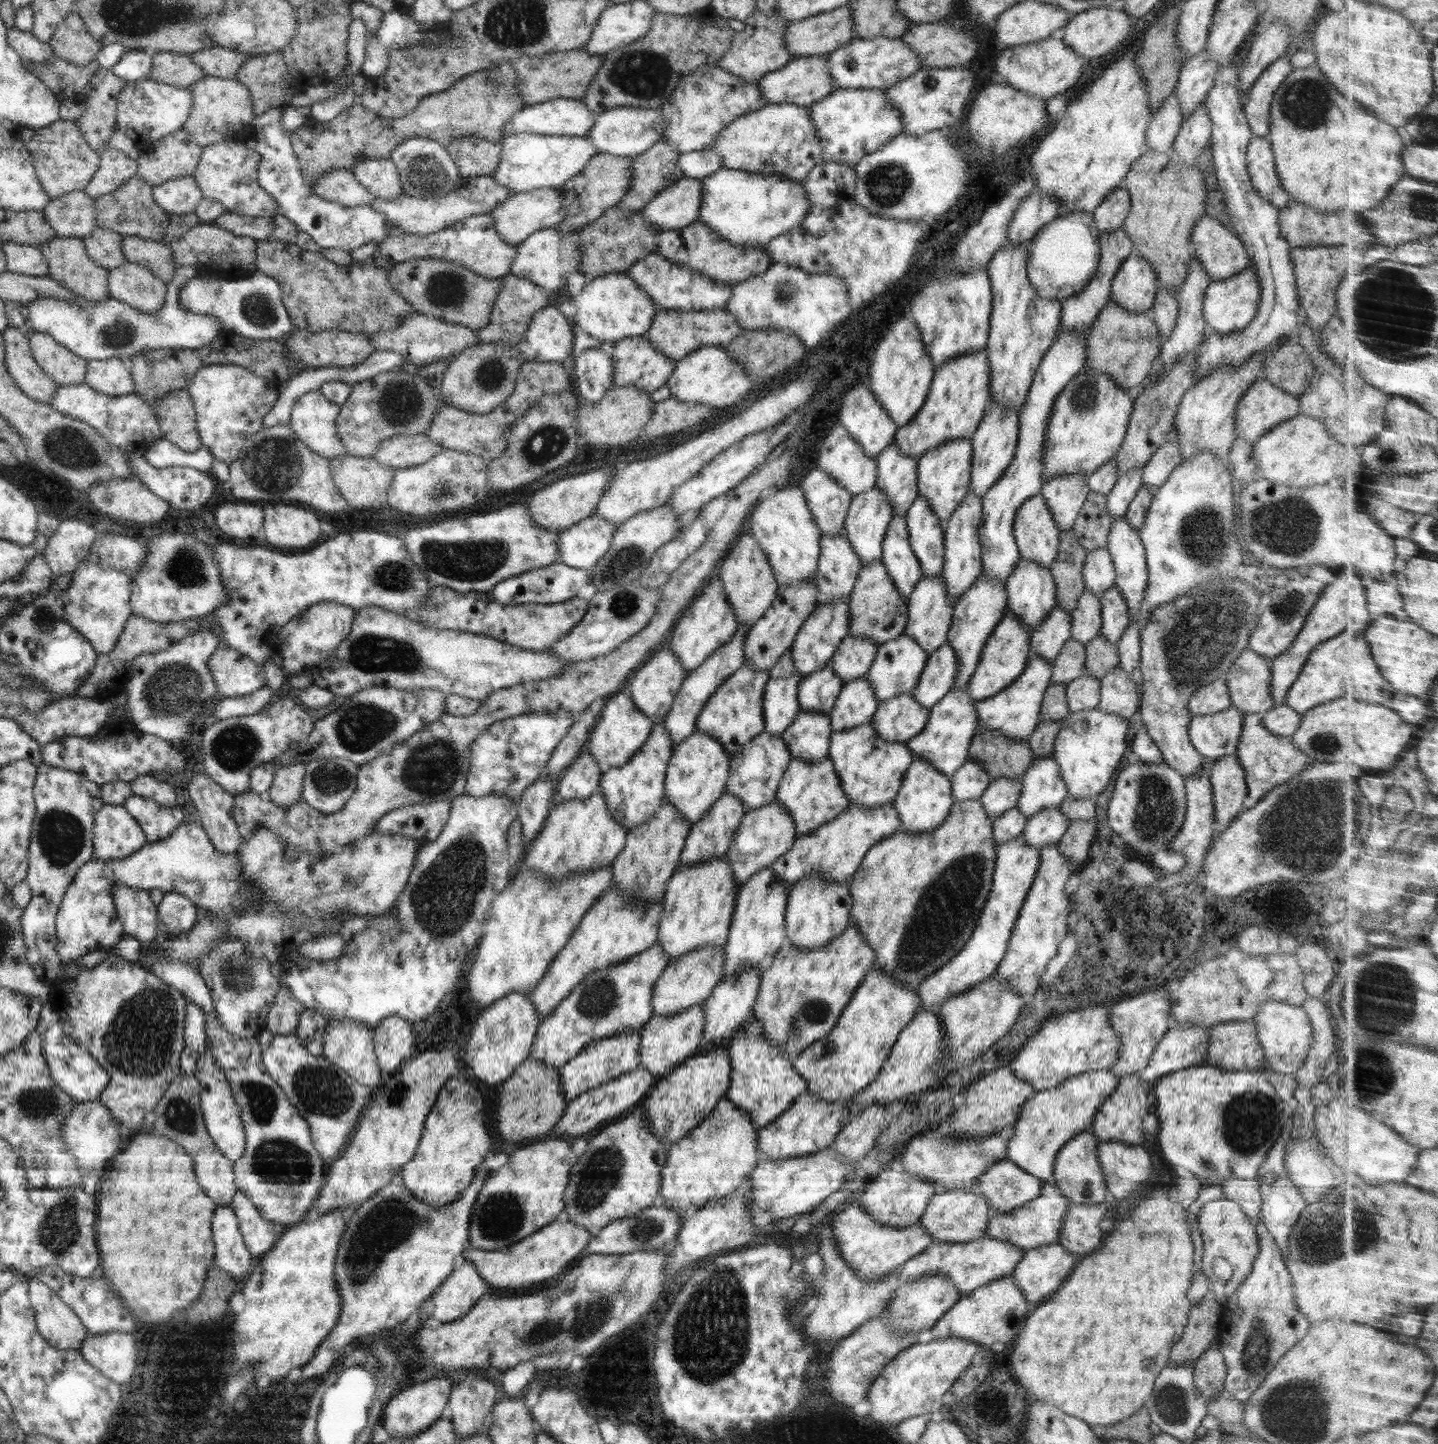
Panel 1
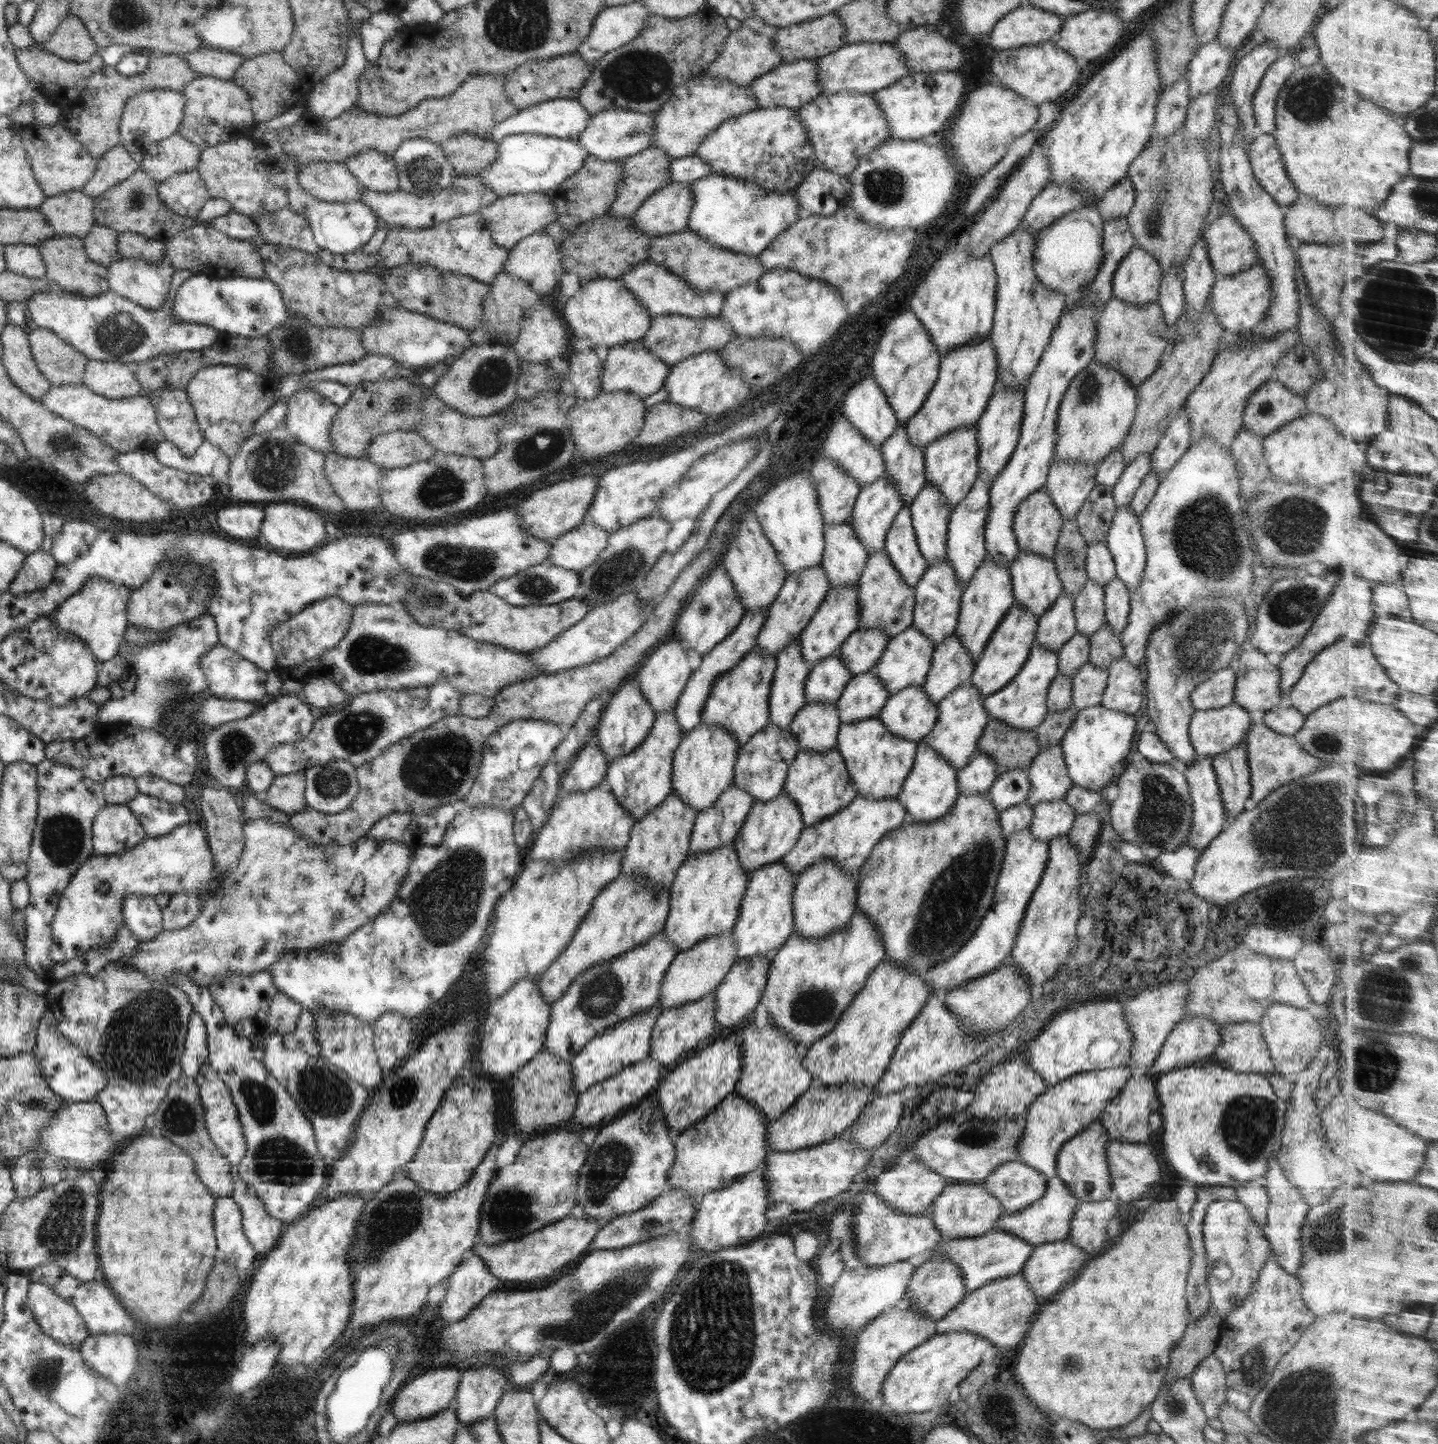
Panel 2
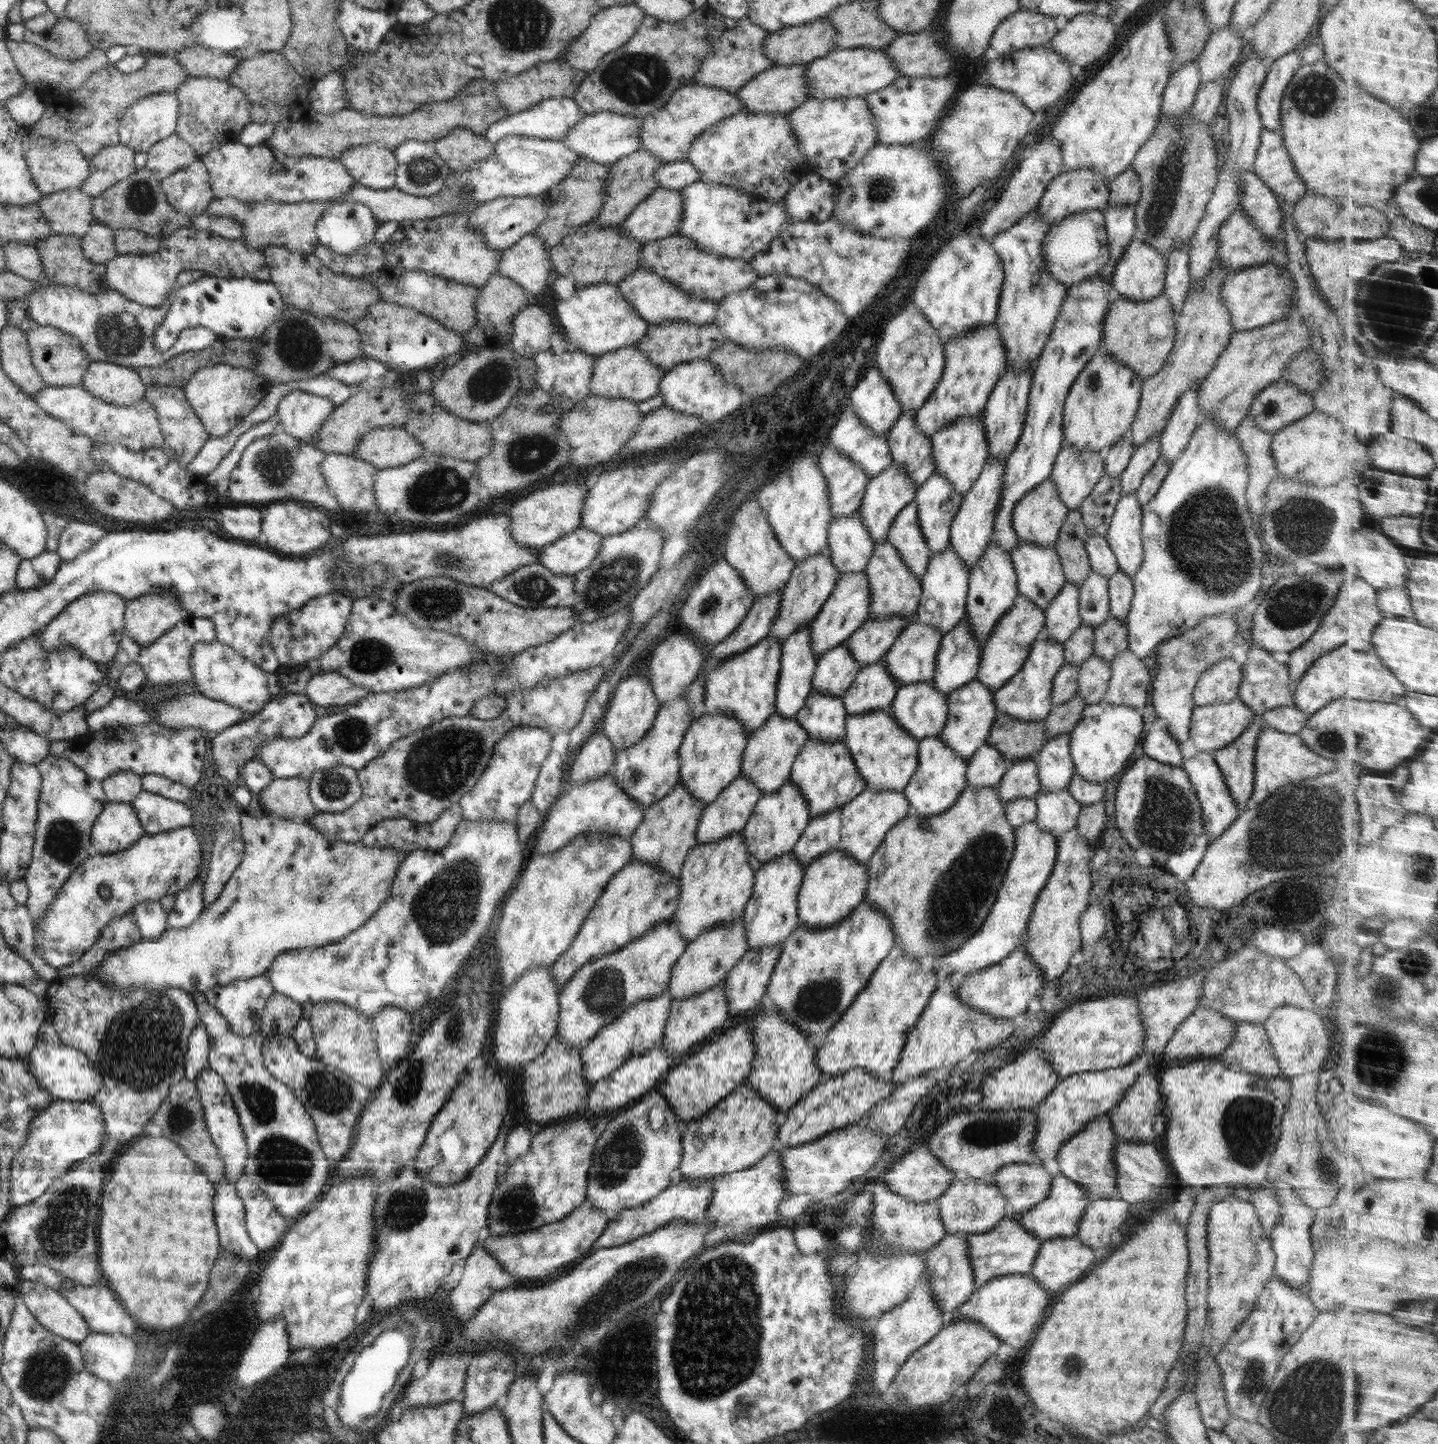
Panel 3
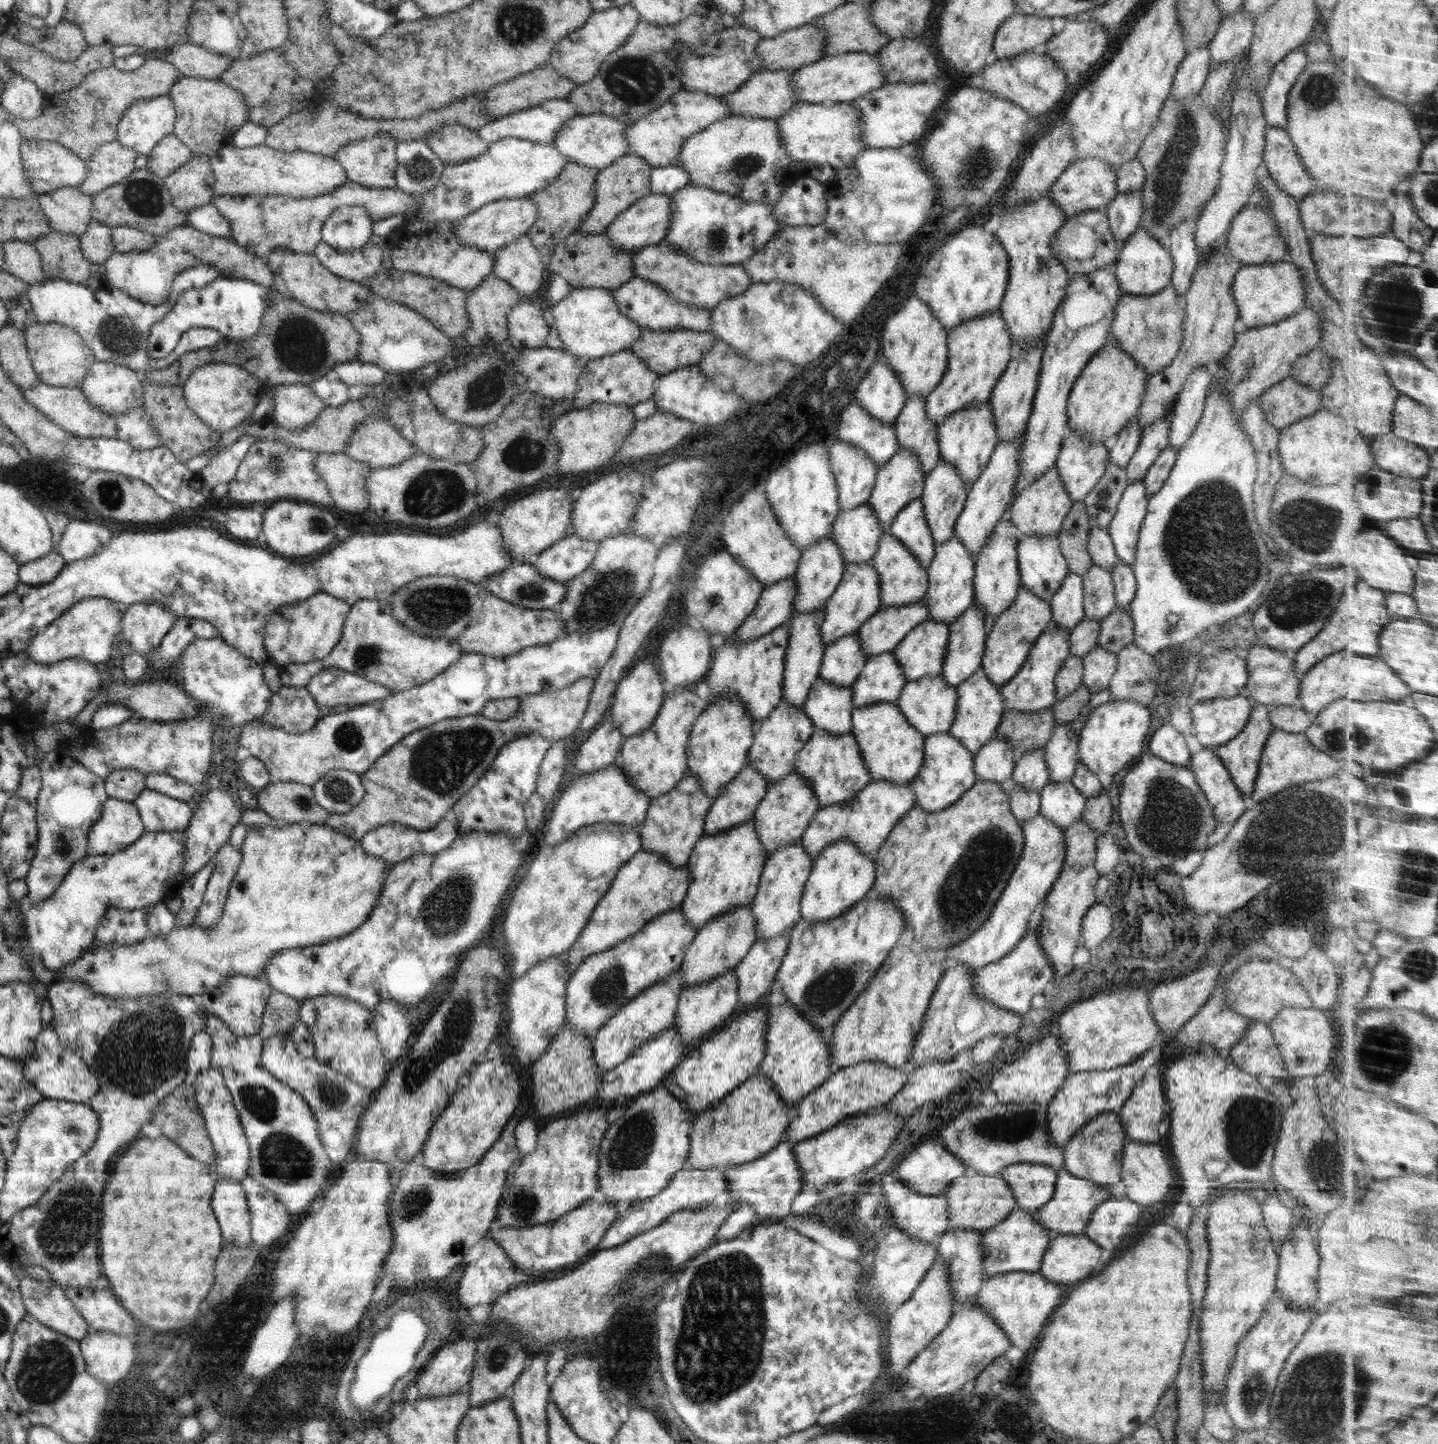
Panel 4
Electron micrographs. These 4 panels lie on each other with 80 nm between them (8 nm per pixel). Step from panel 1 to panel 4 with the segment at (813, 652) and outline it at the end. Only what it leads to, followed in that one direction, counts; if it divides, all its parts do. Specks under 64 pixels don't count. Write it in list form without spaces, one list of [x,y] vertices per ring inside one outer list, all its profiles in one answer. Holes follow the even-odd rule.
[[[872,562],[862,565],[846,565],[842,581],[832,597],[826,602],[824,622],[822,622],[822,640],[826,645],[838,639],[856,633],[882,605],[880,593],[880,575]]]

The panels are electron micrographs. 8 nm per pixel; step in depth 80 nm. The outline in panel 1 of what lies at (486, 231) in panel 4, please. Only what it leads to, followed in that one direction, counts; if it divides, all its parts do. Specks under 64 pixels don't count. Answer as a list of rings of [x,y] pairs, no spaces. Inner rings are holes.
[[[541,188],[528,192],[511,194],[496,209],[490,211],[490,218],[494,220],[495,229],[506,244],[518,245],[537,230],[555,227],[566,219],[566,212],[562,208],[564,196],[561,188]]]

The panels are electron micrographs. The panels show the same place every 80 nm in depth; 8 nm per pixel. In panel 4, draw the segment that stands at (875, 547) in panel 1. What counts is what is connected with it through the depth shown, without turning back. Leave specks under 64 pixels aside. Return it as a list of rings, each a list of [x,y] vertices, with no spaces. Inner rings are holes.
[[[900,447],[887,464],[878,469],[876,478],[874,488],[866,503],[873,508],[883,532],[889,532],[890,525],[898,511],[902,510],[910,501],[921,498],[926,474],[923,473],[917,454],[913,450]]]

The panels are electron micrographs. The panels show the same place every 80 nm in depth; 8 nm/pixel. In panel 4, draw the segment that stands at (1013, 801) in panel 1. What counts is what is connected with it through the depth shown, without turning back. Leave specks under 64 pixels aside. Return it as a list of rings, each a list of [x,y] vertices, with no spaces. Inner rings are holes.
[[[1043,748],[1027,751],[1016,758],[1012,771],[1012,780],[1015,784],[1021,784],[1028,790],[1041,792],[1049,783],[1049,770],[1044,760]]]

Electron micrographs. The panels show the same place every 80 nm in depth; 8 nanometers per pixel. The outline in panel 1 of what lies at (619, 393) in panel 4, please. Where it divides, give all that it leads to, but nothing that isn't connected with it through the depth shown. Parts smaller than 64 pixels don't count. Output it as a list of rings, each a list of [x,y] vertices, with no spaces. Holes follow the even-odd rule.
[[[644,336],[623,338],[615,343],[613,351],[613,387],[634,385],[654,392],[666,384],[676,363]]]

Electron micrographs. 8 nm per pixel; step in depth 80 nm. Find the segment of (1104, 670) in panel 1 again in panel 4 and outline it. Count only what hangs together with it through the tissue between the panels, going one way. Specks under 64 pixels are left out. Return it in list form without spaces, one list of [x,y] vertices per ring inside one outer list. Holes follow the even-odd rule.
[[[1116,607],[1103,619],[1100,627],[1100,638],[1097,640],[1097,646],[1104,650],[1117,653],[1133,642],[1134,623],[1132,623],[1129,610]]]

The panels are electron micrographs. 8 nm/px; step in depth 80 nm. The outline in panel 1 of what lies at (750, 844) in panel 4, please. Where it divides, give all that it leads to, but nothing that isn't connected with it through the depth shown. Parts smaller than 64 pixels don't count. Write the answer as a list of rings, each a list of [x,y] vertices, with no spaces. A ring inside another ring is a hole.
[[[725,854],[708,862],[683,866],[665,885],[657,942],[670,960],[705,946],[726,944],[740,884],[735,882]]]

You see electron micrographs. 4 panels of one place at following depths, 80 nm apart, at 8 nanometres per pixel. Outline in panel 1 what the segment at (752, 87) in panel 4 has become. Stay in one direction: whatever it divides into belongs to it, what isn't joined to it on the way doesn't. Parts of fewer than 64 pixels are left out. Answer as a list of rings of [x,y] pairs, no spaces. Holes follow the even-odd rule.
[[[810,55],[793,57],[793,59],[780,70],[764,75],[757,82],[762,97],[766,97],[767,104],[796,104],[810,109],[812,105],[822,101],[828,94],[834,93],[838,86],[834,84],[830,76],[829,62],[827,55]]]

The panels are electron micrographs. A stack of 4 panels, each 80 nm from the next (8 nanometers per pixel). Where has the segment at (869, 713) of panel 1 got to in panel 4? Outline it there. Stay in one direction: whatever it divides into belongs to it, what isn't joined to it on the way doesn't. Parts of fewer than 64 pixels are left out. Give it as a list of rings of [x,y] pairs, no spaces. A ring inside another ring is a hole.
[[[893,650],[868,657],[863,671],[852,684],[854,707],[896,703],[907,682]]]

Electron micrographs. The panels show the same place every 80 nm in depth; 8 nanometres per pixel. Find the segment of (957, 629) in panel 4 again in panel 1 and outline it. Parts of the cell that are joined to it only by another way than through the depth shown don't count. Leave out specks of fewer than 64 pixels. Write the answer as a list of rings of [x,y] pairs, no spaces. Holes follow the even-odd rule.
[[[946,642],[929,654],[920,675],[914,699],[922,707],[934,707],[952,689],[958,672],[959,660]]]

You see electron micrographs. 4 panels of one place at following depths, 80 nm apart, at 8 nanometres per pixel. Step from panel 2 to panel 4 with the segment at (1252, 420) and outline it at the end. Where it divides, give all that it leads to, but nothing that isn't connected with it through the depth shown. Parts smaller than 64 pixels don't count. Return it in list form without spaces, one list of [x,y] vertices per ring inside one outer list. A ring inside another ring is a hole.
[[[1288,376],[1259,396],[1266,422],[1283,429],[1293,422],[1322,410],[1320,391],[1304,386]]]

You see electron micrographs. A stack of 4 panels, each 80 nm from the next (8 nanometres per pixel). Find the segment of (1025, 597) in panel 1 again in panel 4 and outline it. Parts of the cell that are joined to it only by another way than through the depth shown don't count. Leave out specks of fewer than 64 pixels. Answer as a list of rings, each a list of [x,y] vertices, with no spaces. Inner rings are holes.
[[[1024,534],[1017,552],[1021,585],[1048,603],[1069,574],[1058,537]]]

